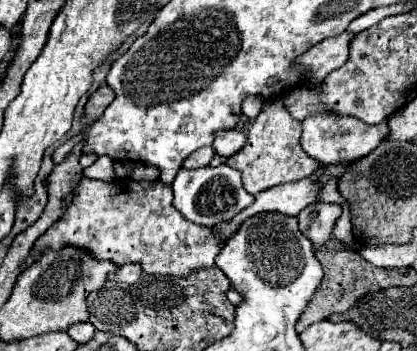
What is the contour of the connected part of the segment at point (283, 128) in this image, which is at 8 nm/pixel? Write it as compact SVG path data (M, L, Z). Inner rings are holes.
M266 100L262 106L262 112L258 118L248 126L248 140L242 150L236 154L228 156L224 164L230 164L242 174L242 184L248 194L258 194L270 186L292 182L292 180L302 180L310 176L312 172L318 170L320 162L308 156L300 148L300 132L302 132L302 122L294 120L282 100Z

